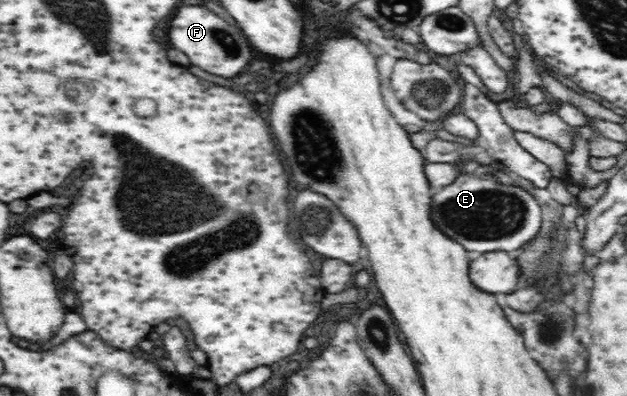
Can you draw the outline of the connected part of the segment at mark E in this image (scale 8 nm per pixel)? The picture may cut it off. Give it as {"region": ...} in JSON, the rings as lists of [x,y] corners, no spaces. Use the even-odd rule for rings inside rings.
{"region":[[[474,171],[461,173],[449,185],[443,186],[432,193],[430,203],[430,218],[439,232],[445,237],[463,245],[465,250],[479,251],[513,251],[519,249],[525,241],[529,241],[537,229],[541,227],[543,207],[527,190],[513,186],[502,186],[494,181],[494,177],[487,172],[479,177]]]}

